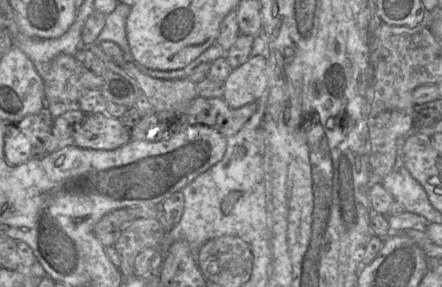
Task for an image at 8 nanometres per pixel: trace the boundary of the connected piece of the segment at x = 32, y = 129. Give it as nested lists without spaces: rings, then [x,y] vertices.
[[[47,108],[39,113],[24,117],[16,125],[33,146],[43,147],[47,153],[59,149],[60,140],[53,134],[54,119]]]

